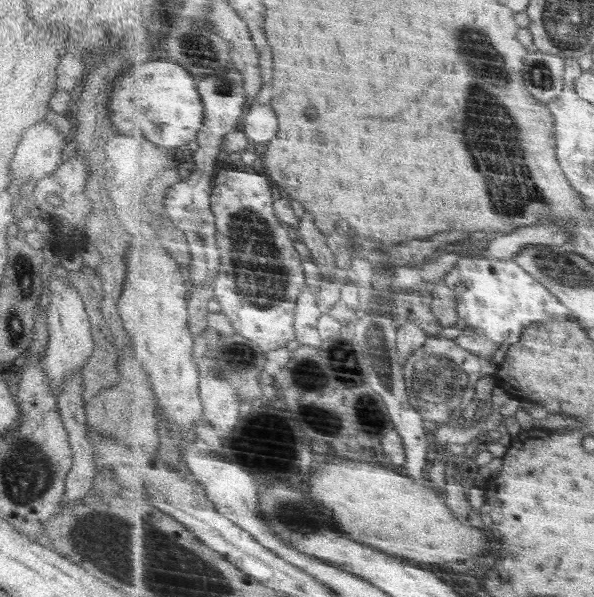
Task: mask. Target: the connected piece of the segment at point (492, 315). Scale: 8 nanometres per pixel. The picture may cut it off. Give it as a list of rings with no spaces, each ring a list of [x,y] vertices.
[[[479,256],[463,258],[448,273],[448,286],[455,291],[459,315],[467,321],[467,331],[502,343],[508,347],[519,343],[525,329],[541,322],[569,321],[571,309],[559,297],[539,282],[515,259]]]

